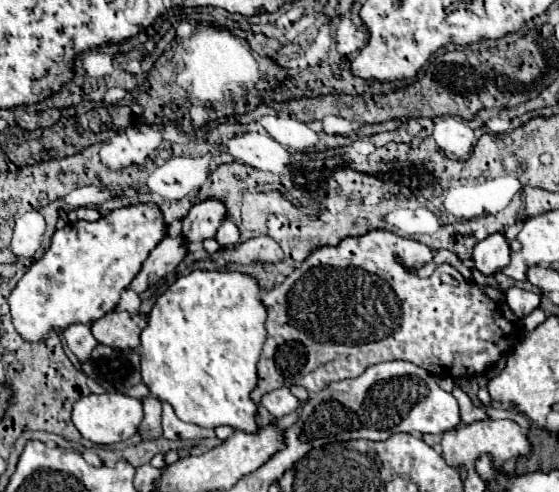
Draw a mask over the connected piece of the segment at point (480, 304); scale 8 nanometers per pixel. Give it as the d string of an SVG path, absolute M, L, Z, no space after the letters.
M369 230L361 236L347 236L343 238L337 246L317 246L311 250L311 254L303 260L303 264L299 268L295 268L283 284L271 288L269 292L263 292L261 294L261 302L265 304L267 308L267 340L263 344L263 352L261 352L261 358L259 358L259 364L257 364L257 374L259 374L259 380L257 380L257 386L255 390L251 392L251 400L253 402L259 402L263 394L275 390L275 388L281 388L281 386L293 386L293 384L299 384L299 386L305 386L311 394L313 392L319 392L323 390L325 386L329 386L331 382L339 382L339 380L345 380L345 378L355 378L359 374L363 374L369 366L373 364L381 364L381 362L391 362L391 360L407 360L407 362L413 362L417 366L423 366L425 370L429 370L431 374L435 376L451 376L451 378L463 378L463 376L473 376L473 374L481 374L485 372L491 364L497 364L499 358L503 354L507 354L513 344L521 338L521 332L519 328L509 322L501 310L499 310L499 304L495 300L491 300L483 288L479 284L475 284L473 280L465 280L457 268L453 268L451 264L441 264L435 268L435 272L429 276L429 278L419 278L413 270L425 266L427 262L433 260L433 250L429 246L425 246L423 242L417 242L417 240L411 240L411 238L403 238L395 232L389 232L389 230Z

